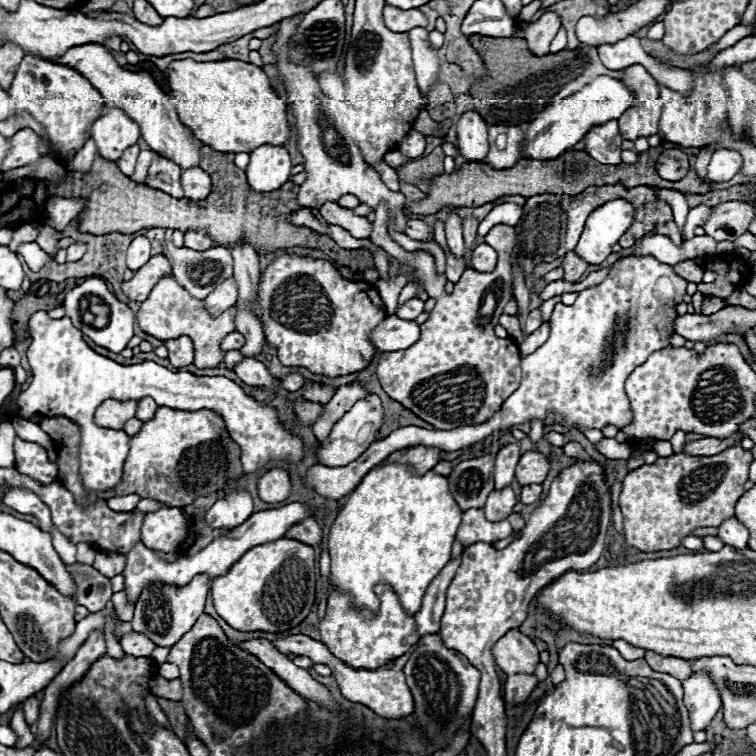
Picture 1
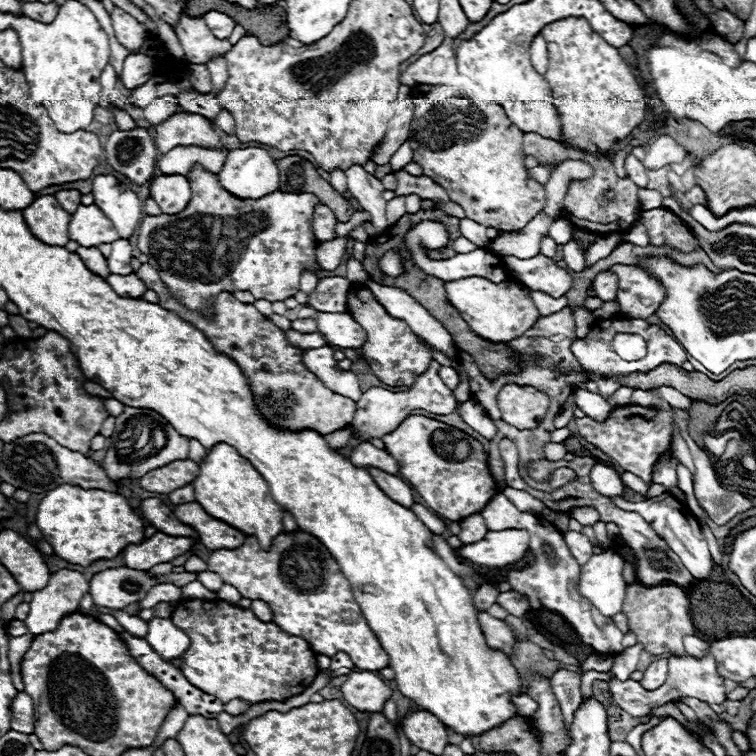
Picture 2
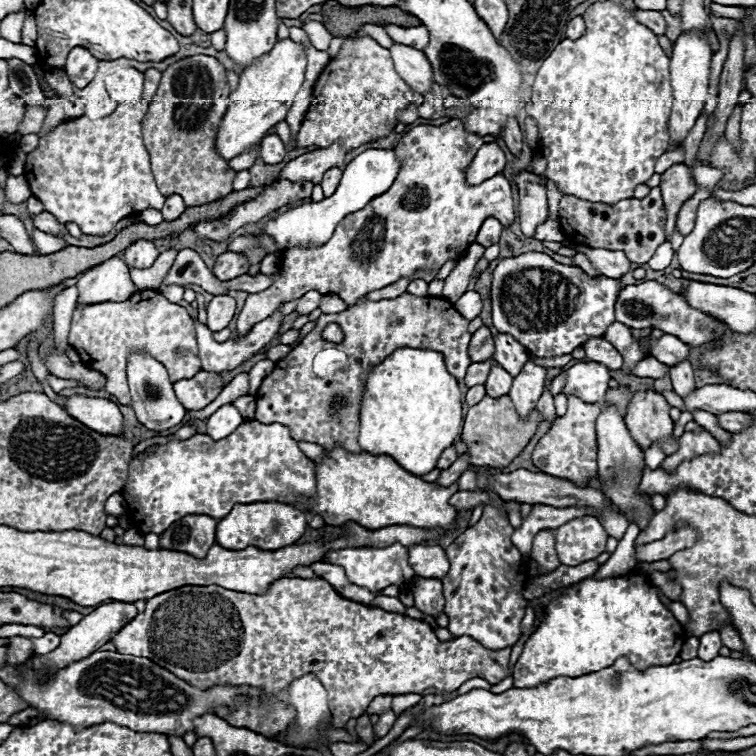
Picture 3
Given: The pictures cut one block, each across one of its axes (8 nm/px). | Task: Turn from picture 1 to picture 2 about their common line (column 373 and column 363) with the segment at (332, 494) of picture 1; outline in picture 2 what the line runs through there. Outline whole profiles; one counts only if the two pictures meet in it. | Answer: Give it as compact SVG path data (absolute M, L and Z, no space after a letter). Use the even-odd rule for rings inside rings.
M366 442L356 446L350 460L358 468L380 468L382 472L388 472L388 474L394 474L394 476L398 474L396 460L386 450L378 450L378 448L374 448L372 444L366 444Z

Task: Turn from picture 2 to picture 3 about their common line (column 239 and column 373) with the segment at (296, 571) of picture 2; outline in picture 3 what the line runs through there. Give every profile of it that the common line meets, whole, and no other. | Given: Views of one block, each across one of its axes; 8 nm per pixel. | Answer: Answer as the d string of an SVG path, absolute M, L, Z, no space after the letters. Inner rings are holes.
M392 544L388 548L342 548L340 552L328 552L326 560L330 564L344 566L348 580L368 590L384 590L390 584L398 584L402 590L406 590L416 576L408 564L408 550L402 544Z

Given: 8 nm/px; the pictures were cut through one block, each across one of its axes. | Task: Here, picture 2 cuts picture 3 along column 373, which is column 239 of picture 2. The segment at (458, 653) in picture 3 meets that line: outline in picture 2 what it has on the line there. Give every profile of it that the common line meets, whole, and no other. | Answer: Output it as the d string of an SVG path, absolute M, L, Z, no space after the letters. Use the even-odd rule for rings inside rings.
M180 600L174 606L172 622L192 640L188 650L180 656L180 670L184 678L202 690L204 694L210 694L224 704L238 698L248 704L264 702L264 700L278 700L284 702L292 696L302 694L312 680L318 674L316 666L316 654L308 646L308 642L300 636L288 636L276 622L262 622L254 616L250 608L240 608L234 604L228 604L224 600Z

